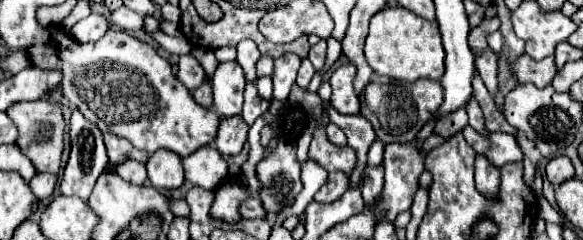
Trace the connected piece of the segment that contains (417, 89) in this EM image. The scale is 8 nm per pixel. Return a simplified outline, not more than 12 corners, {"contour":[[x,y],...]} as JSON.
{"contour":[[391,80],[361,114],[383,144],[411,142],[443,104],[437,80]]}

